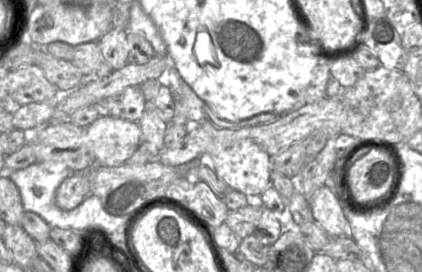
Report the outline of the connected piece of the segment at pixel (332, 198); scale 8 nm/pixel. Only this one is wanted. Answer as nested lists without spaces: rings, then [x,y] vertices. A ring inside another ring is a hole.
[[[325,185],[318,189],[308,203],[314,222],[330,237],[350,236],[349,222],[331,187]]]

